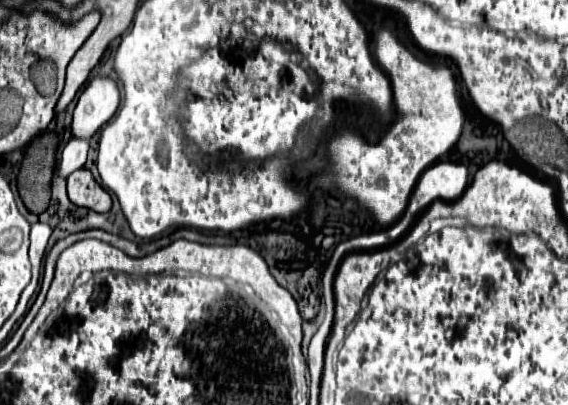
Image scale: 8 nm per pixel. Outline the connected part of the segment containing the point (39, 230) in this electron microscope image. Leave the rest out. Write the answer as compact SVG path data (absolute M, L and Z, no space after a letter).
M33 223L30 230L30 246L29 246L29 259L32 265L32 278L39 283L40 268L47 249L47 241L51 237L51 227L49 223Z

